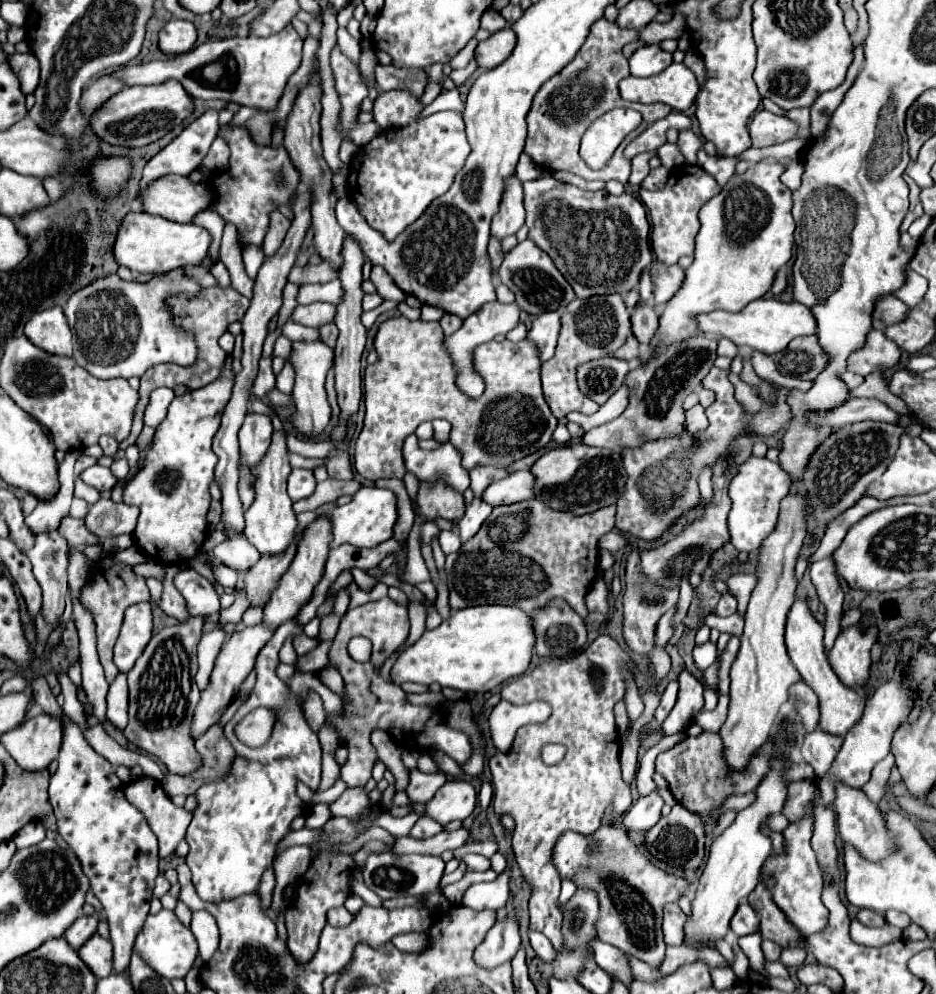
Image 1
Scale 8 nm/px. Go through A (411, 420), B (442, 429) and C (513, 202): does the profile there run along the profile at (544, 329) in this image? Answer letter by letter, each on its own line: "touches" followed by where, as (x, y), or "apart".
A: touches (536, 347)
B: apart
C: apart

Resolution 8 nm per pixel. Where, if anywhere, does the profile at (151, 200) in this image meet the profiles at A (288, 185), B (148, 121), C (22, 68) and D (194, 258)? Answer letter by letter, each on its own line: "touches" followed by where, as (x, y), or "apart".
A: touches (213, 193)
B: apart
C: apart
D: touches (164, 217)

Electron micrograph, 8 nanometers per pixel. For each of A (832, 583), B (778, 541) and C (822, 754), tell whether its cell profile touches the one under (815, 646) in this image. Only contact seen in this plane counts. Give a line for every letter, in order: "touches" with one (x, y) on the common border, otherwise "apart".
A: touches (823, 638)
B: touches (785, 643)
C: touches (829, 733)

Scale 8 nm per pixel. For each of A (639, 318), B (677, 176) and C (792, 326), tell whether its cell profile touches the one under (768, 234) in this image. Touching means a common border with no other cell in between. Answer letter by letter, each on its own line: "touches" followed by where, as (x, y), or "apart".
A: touches (656, 330)
B: touches (699, 219)
C: touches (725, 310)

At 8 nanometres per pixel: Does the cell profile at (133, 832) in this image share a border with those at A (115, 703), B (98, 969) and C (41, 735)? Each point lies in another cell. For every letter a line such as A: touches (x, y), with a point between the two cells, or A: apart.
A: apart
B: touches (112, 954)
C: touches (62, 737)

